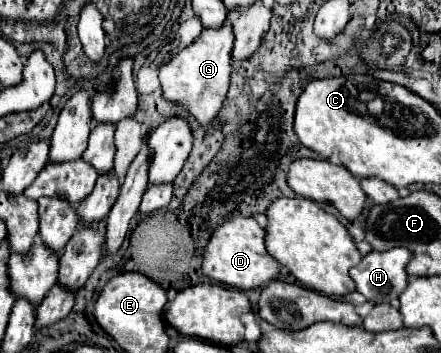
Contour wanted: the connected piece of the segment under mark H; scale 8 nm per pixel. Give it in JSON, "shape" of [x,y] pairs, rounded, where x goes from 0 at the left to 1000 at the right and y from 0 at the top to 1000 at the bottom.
{"shape":[[[891,703],[878,714],[837,714],[791,776],[832,850],[864,861],[905,844],[927,799],[923,748],[937,714],[923,703]]]}

